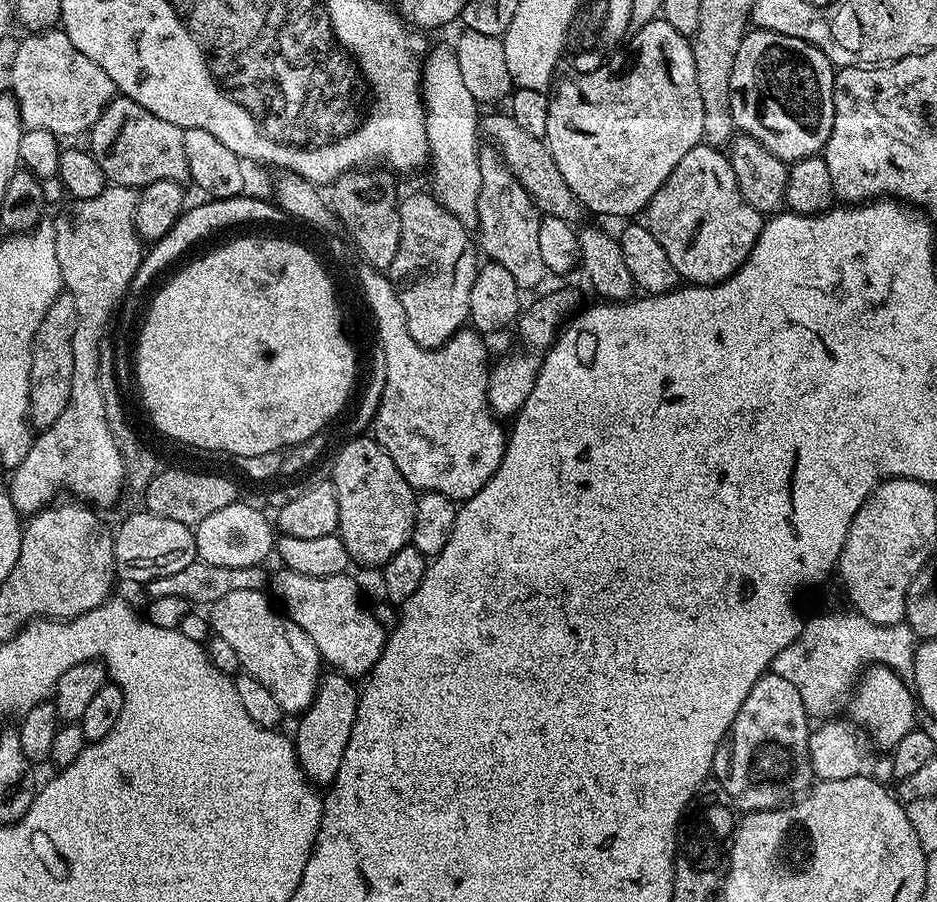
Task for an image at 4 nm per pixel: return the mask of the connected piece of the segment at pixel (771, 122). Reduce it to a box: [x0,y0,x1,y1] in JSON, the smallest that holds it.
[730,28,835,162]

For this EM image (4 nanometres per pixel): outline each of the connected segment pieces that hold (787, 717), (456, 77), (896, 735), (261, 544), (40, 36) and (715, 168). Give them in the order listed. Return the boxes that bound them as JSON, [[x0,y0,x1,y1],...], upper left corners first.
[[714,670,814,813],[422,47,482,230],[846,664,918,750],[195,502,274,566],[11,30,117,138],[646,142,762,284]]

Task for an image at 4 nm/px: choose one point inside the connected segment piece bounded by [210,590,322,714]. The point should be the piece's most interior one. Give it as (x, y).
(274, 650)

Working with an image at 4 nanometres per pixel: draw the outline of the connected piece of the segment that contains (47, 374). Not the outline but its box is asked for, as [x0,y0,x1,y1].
[28,290,78,429]

